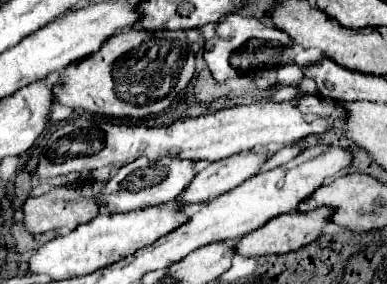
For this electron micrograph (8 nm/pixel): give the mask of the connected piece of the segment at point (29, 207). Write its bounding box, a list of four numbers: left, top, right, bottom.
[25,184,99,234]

